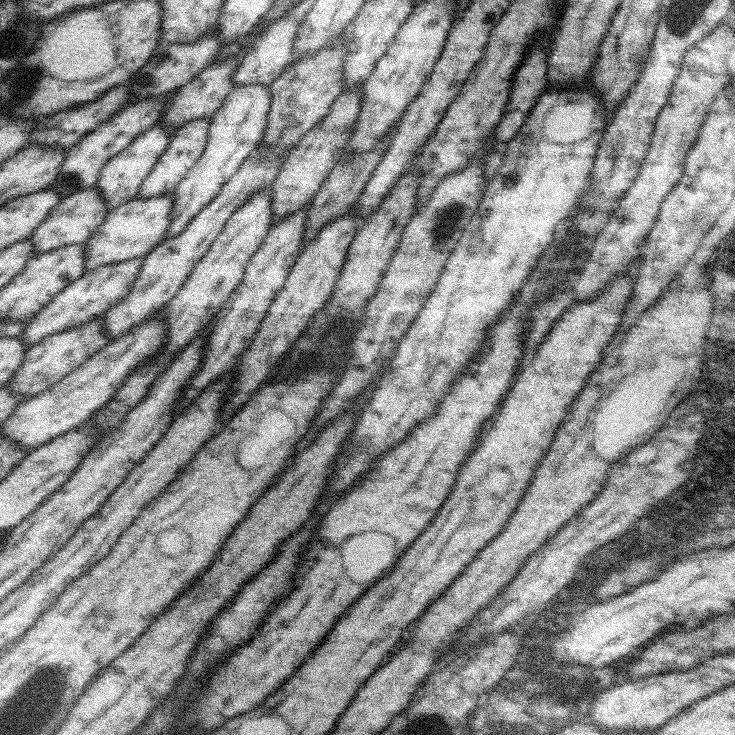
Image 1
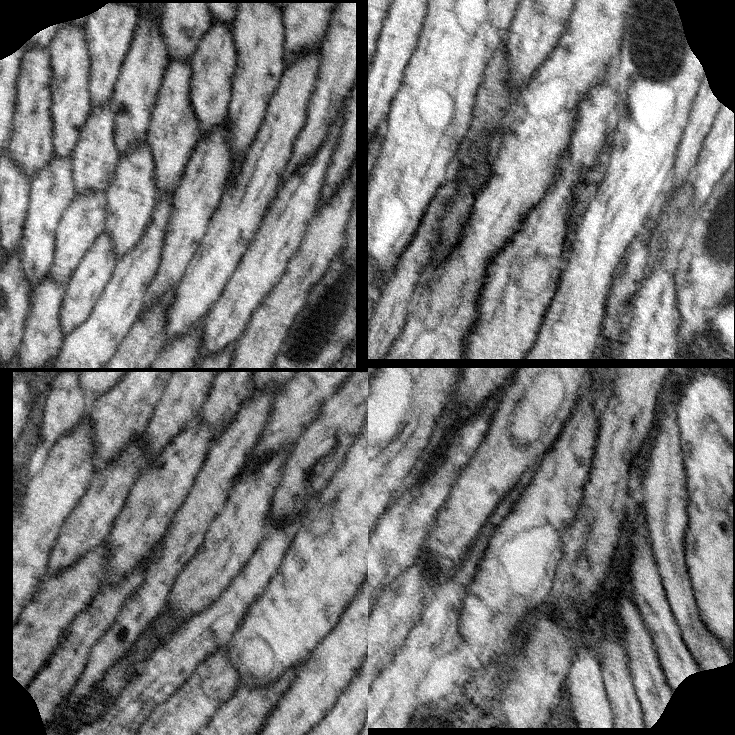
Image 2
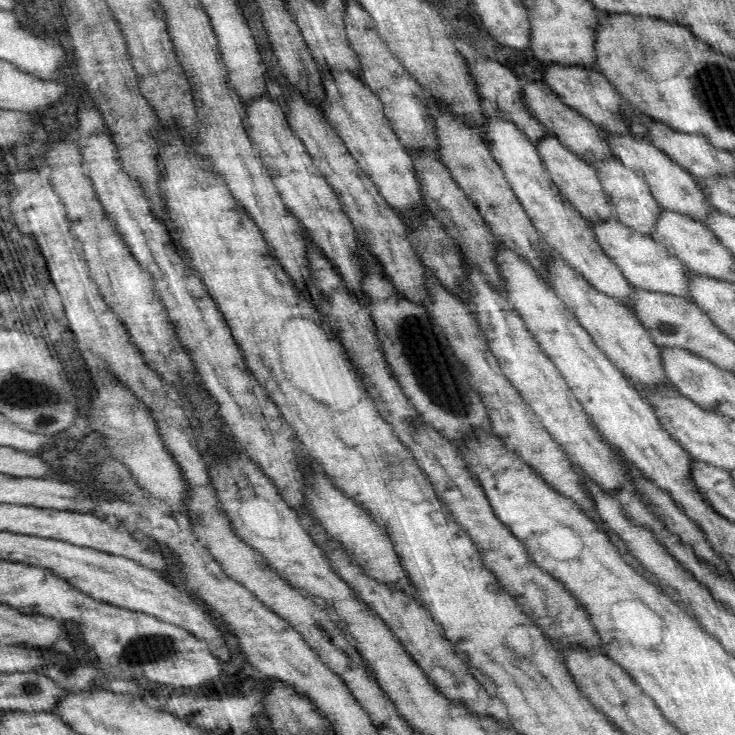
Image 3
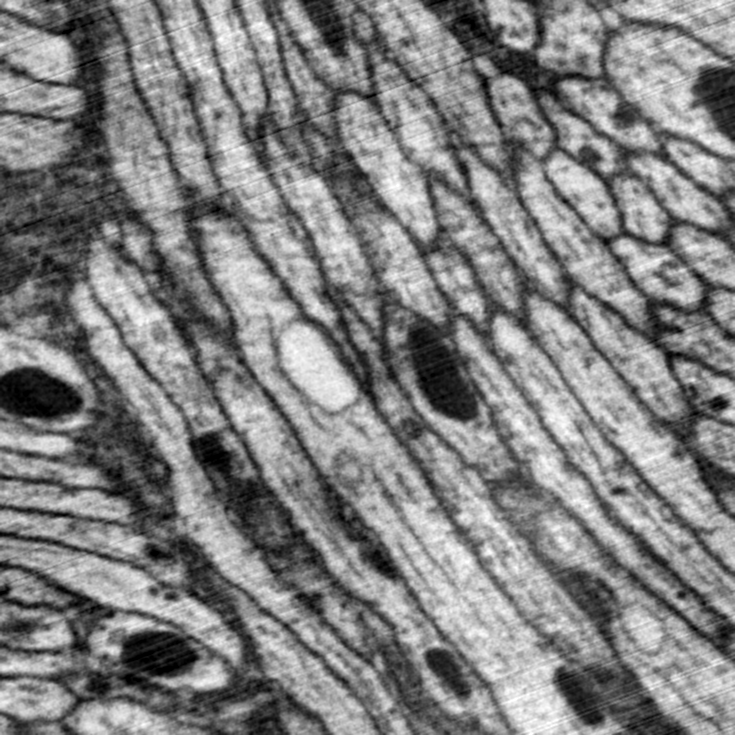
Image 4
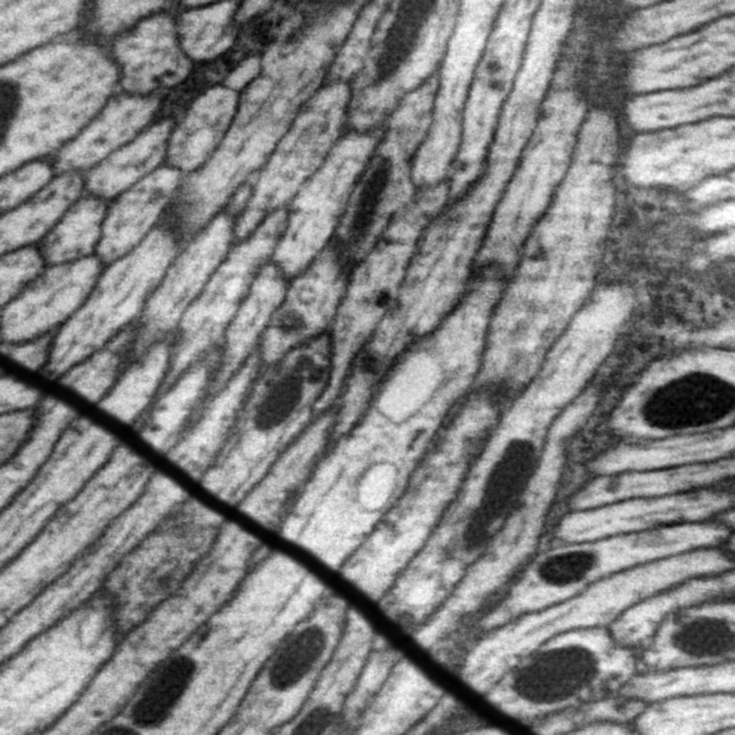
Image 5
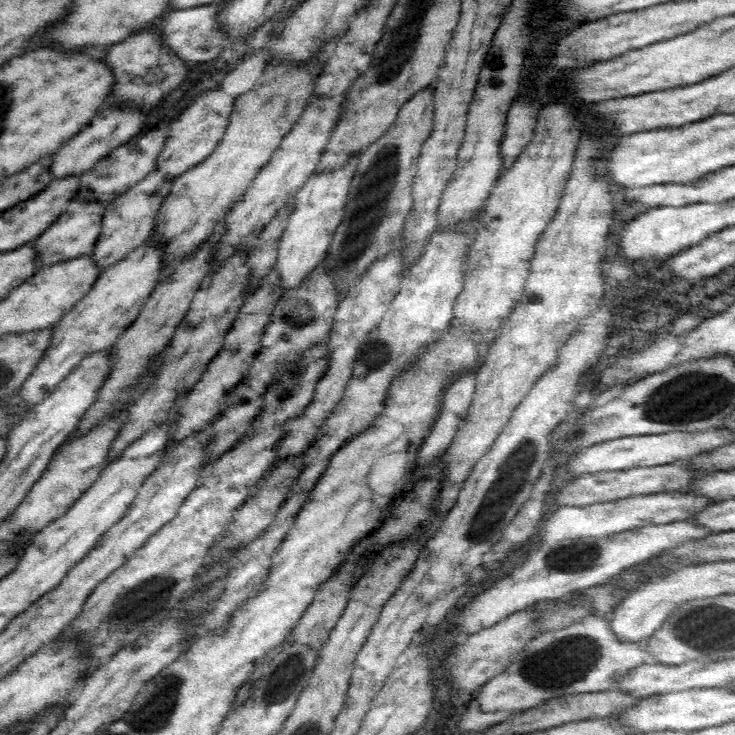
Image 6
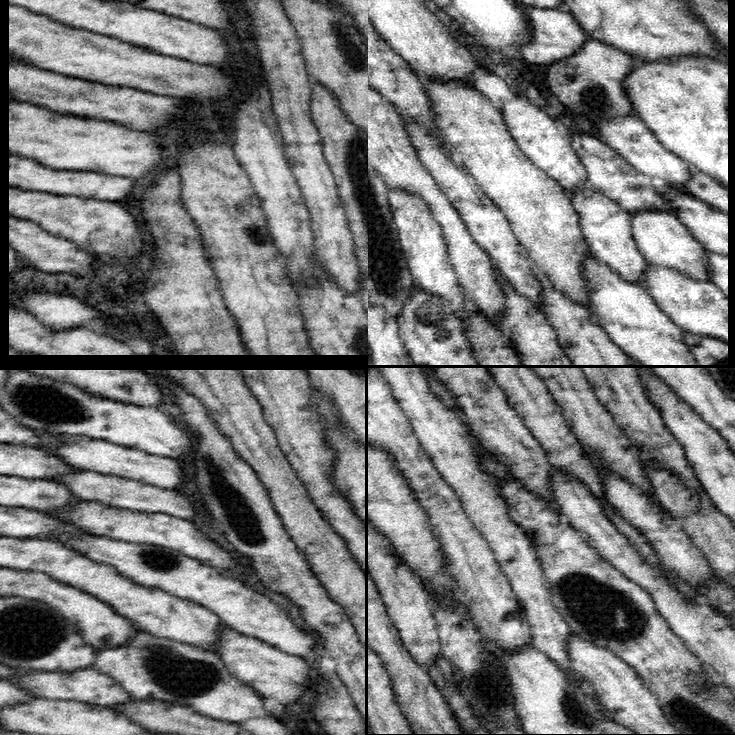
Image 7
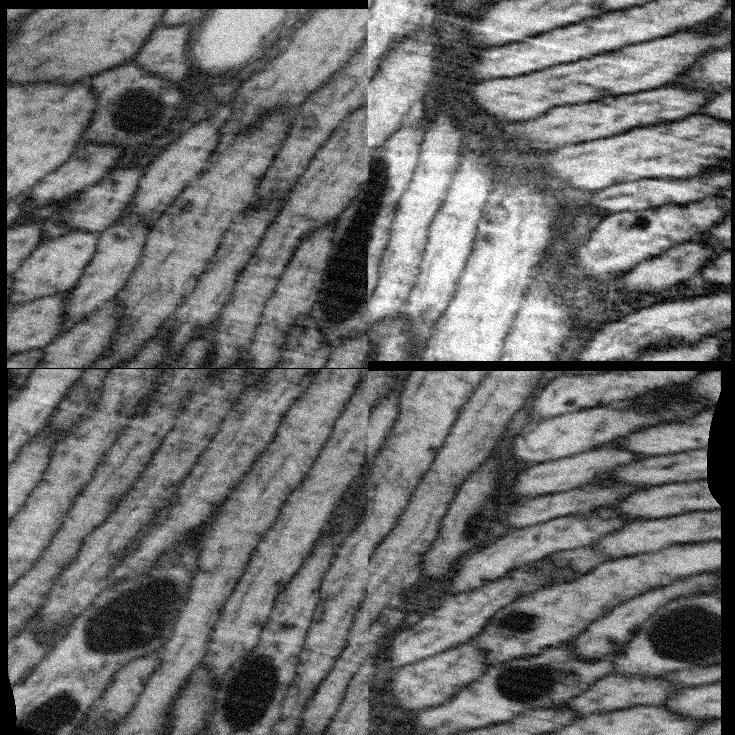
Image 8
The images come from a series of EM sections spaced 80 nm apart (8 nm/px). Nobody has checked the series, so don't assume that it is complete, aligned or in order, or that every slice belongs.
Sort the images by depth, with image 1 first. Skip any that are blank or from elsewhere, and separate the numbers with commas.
1, 2, 3, 4, 5, 6, 7, 8

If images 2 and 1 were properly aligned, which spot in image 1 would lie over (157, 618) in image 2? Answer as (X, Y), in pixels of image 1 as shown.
(486, 57)

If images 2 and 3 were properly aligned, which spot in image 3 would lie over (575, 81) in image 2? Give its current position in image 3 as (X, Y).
(522, 679)

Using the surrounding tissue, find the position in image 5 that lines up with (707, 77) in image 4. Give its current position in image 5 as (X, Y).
(22, 83)

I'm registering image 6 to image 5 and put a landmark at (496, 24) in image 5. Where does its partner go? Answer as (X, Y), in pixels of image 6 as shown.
(498, 21)

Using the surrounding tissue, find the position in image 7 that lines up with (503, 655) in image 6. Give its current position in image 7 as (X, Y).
(228, 657)

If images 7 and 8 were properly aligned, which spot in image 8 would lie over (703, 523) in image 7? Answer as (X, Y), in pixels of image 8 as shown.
(38, 525)

